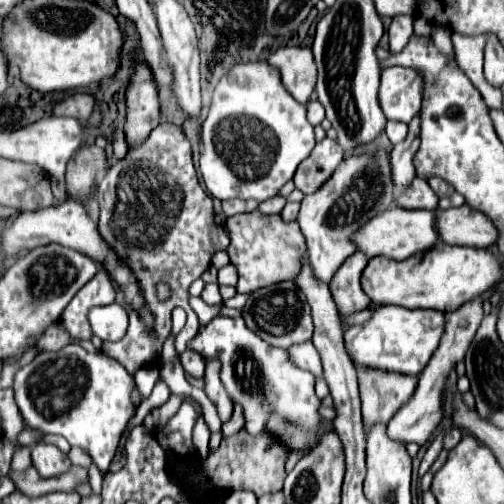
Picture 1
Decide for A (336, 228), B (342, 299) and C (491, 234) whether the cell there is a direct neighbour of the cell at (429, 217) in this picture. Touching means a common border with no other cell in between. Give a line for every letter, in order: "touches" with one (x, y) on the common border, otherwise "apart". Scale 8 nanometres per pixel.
A: touches (364, 223)
B: touches (362, 253)
C: touches (435, 227)

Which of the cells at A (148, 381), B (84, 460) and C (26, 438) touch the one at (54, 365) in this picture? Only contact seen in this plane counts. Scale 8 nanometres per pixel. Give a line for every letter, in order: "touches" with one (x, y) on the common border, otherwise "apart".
A: touches (135, 381)
B: touches (85, 451)
C: touches (35, 429)

